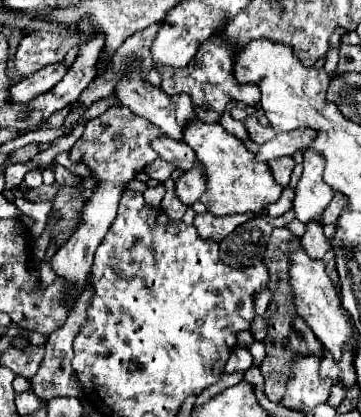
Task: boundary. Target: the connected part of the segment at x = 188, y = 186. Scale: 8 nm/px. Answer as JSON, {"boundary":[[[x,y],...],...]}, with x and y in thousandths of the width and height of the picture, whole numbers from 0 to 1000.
{"boundary":[[[535,398],[529,408],[518,408],[490,436],[485,436],[485,460],[490,460],[490,475],[529,494],[540,489],[557,465],[568,465],[568,417],[562,417],[562,403],[557,398]]]}

